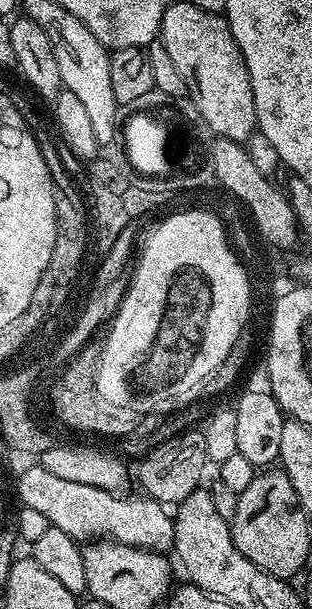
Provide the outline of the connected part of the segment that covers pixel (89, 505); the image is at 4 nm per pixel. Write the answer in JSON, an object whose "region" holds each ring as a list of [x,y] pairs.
{"region":[[[34,466],[17,480],[20,503],[42,513],[47,522],[78,542],[96,542],[108,538],[115,544],[146,548],[148,552],[168,553],[173,546],[173,516],[157,500],[136,494],[128,500],[117,492],[108,492],[83,482],[66,482],[51,470]]]}

